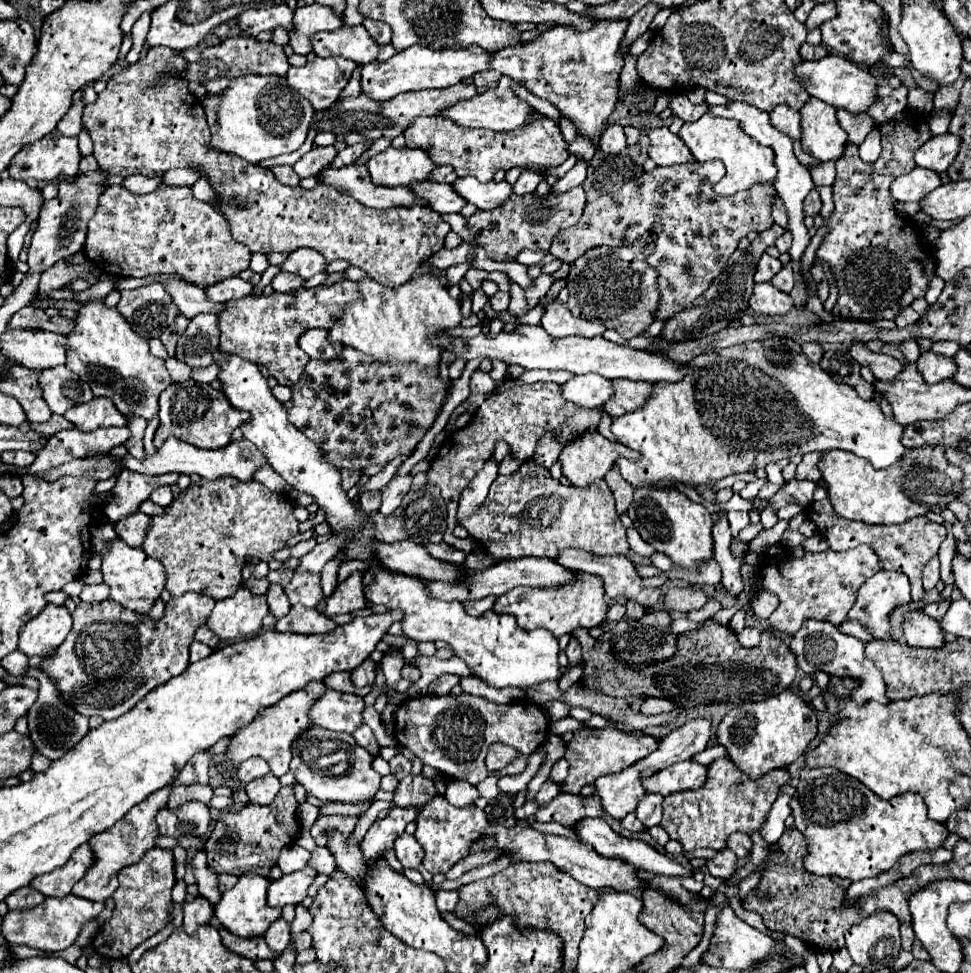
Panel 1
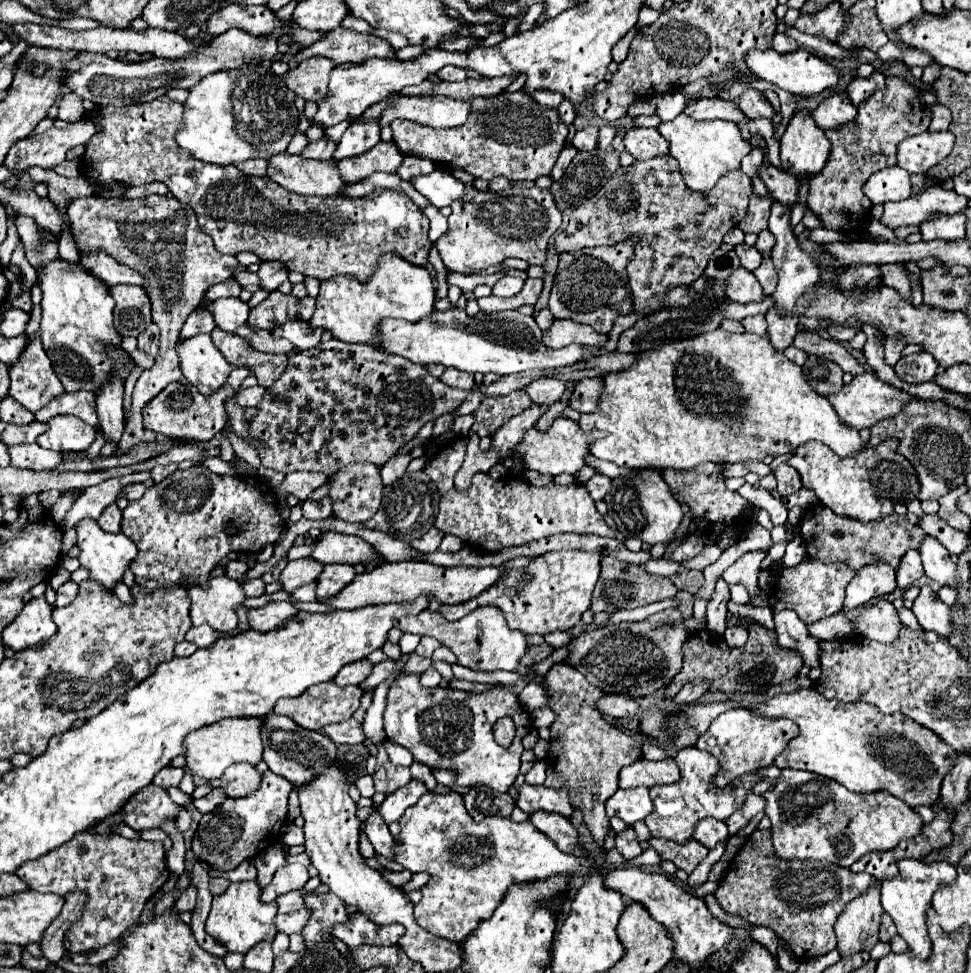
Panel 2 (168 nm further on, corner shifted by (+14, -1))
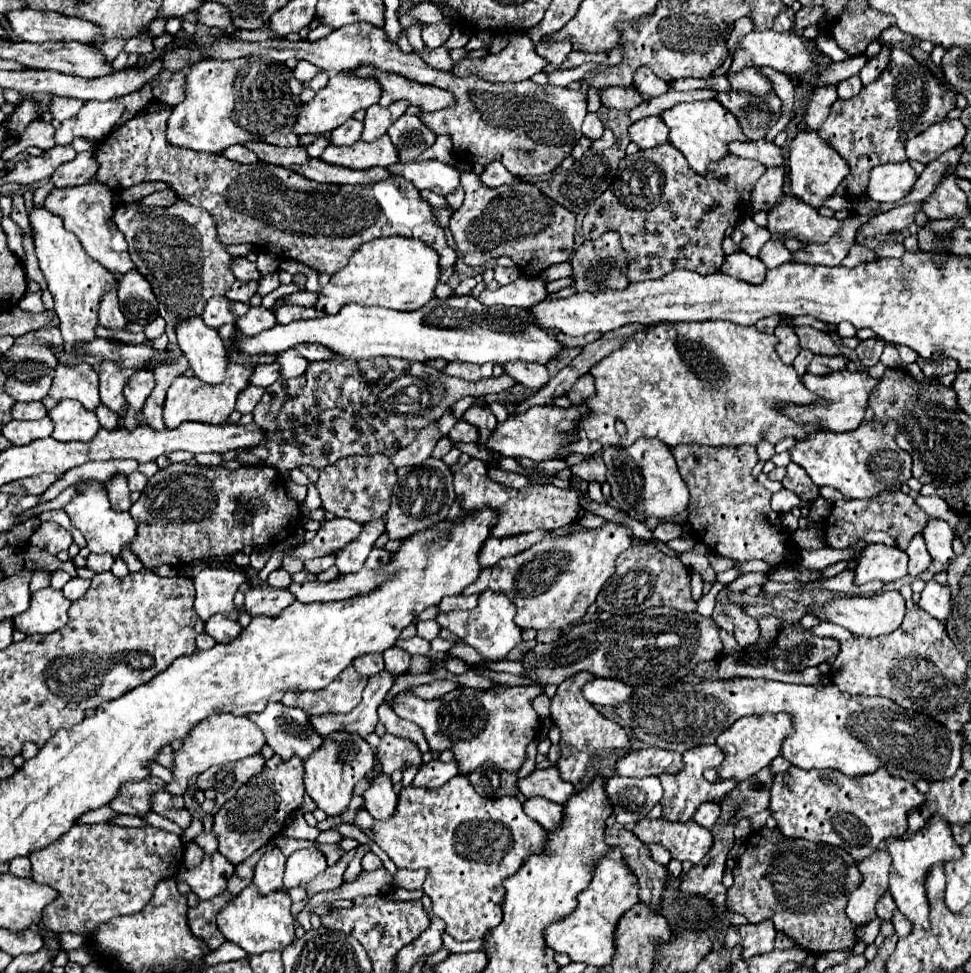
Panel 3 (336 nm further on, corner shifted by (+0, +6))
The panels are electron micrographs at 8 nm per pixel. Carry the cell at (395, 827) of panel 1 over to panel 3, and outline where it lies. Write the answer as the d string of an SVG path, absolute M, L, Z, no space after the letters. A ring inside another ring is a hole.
M429 761L429 763L423 763L415 775L415 781L413 781L413 787L423 787L423 789L437 789L441 787L443 783L447 783L451 777L455 777L459 771L457 771L457 765L455 761L451 763L443 763L443 761Z

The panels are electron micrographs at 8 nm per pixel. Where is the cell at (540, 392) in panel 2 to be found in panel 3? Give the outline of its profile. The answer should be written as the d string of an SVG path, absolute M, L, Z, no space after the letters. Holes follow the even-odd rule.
M511 361L511 365L503 365L503 367L517 383L521 383L523 387L533 389L533 391L545 387L551 379L545 365L535 365L535 363L533 365L523 365L519 361Z

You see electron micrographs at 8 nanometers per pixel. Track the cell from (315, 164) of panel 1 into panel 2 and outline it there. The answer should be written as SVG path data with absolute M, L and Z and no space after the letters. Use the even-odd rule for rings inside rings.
M323 136L319 142L309 142L305 146L305 150L301 152L301 156L305 158L315 158L315 160L333 160L333 152L335 152L335 142L327 136Z

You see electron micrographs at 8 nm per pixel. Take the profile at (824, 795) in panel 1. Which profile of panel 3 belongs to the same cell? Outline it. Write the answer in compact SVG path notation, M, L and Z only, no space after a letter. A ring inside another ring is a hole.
M789 767L785 773L777 773L771 785L771 803L769 809L777 821L777 829L791 839L807 839L813 843L827 843L845 849L855 861L871 857L881 843L889 837L903 837L907 833L907 815L909 811L919 809L925 803L925 795L915 789L909 781L893 777L887 769L879 773L869 773L867 777L847 777L835 769L799 769Z

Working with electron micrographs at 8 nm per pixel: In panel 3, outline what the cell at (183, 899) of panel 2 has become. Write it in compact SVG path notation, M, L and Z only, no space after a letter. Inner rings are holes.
M215 851L213 855L205 855L199 867L179 873L177 881L185 881L201 901L207 901L225 891L227 877L231 877L233 871L235 867Z

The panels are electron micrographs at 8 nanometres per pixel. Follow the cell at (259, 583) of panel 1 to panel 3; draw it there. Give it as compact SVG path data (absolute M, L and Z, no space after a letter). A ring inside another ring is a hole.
M277 569L277 571L269 573L267 583L269 583L271 587L289 587L289 585L291 585L291 575L289 575L285 569Z

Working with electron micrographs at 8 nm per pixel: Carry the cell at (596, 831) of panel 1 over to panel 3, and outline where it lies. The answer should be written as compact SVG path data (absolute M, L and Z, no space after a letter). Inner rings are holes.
M533 797L525 801L525 813L529 817L533 817L541 827L545 827L547 831L557 829L563 823L563 807L557 803L551 803L543 797Z

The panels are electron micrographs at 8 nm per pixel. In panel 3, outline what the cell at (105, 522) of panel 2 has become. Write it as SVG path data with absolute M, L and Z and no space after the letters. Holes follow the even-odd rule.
M115 477L115 481L107 483L107 493L111 499L111 509L113 511L129 511L133 501L131 501L131 491L127 487L125 477Z

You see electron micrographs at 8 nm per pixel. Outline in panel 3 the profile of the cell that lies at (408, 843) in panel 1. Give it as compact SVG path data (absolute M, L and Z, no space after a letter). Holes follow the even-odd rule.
M377 775L375 779L371 779L371 787L363 793L363 797L365 797L365 809L377 821L391 819L399 801L397 793L393 791L391 779L383 775Z

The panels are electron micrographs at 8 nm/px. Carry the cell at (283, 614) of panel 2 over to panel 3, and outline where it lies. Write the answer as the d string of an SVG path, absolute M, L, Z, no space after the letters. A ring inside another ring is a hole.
M265 587L265 589L245 591L245 609L251 617L255 617L255 615L277 617L293 601L295 601L295 595L289 589Z

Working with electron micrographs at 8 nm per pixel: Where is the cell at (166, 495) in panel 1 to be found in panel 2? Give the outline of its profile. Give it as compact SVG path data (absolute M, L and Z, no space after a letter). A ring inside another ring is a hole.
M131 484L129 488L121 490L121 496L127 498L129 502L131 502L131 500L139 500L143 494L145 494L145 486L143 486L143 484Z

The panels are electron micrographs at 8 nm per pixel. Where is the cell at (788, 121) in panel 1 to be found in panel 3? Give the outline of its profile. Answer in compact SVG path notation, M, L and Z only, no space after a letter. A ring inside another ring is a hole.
M755 67L751 69L743 69L741 73L735 73L731 75L731 87L735 91L745 91L745 93L751 93L751 95L759 95L759 97L765 97L767 93L773 91L773 85L771 81Z

